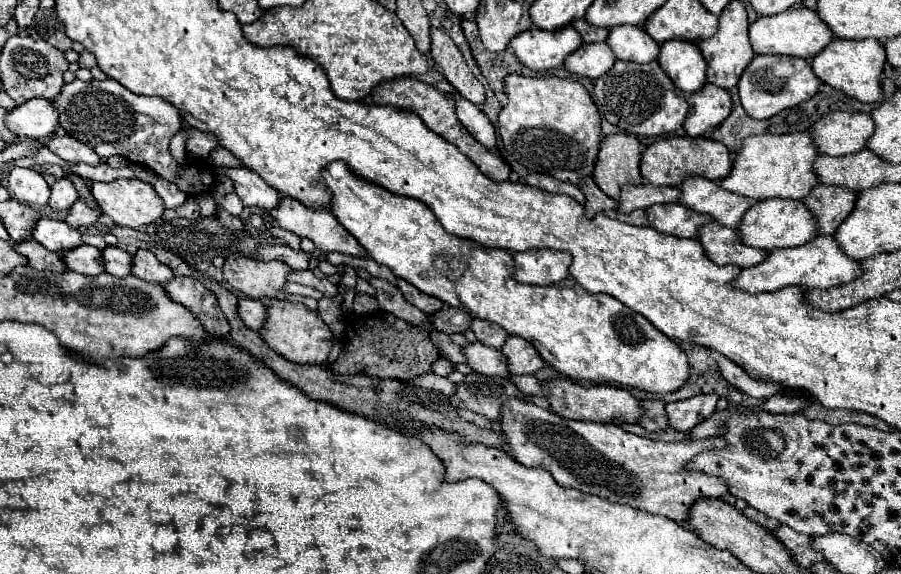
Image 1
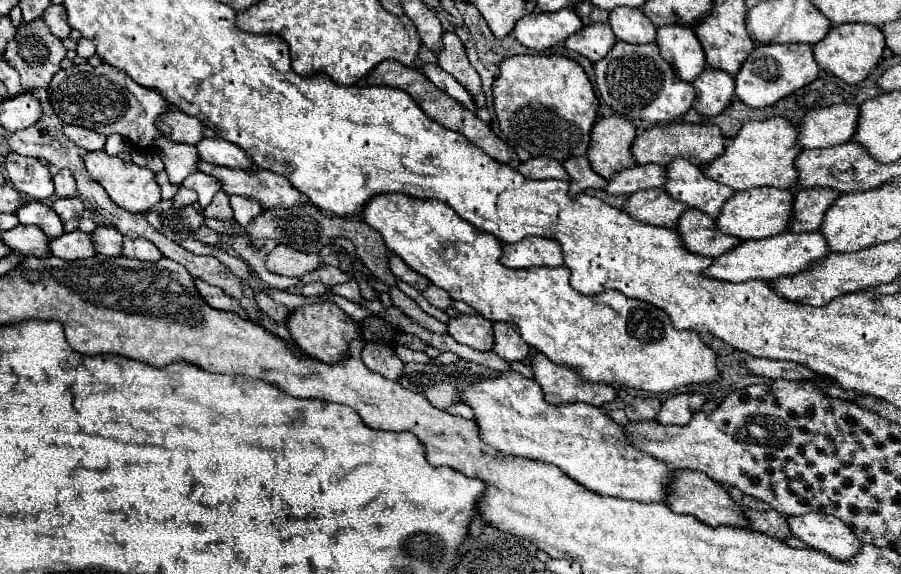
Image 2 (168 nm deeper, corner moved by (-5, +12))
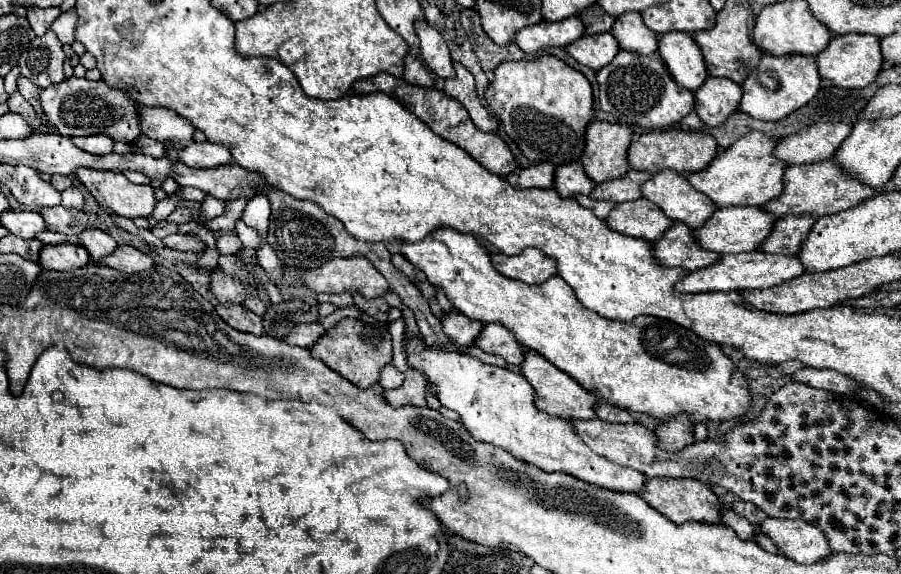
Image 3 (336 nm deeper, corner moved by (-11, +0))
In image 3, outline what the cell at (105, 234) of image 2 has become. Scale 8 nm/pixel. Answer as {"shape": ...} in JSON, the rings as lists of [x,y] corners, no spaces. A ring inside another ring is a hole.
{"shape":[[[95,228],[79,234],[79,244],[83,244],[87,248],[87,252],[91,254],[91,260],[95,264],[99,264],[105,256],[113,254],[113,250],[117,248],[117,242],[113,236],[109,236],[103,230],[95,230]]]}

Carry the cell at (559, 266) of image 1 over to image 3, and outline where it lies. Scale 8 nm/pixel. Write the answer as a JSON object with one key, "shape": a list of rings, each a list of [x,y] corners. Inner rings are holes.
{"shape":[[[525,248],[517,256],[493,254],[491,260],[497,272],[525,284],[543,284],[549,276],[557,274],[557,264],[553,262],[553,258],[545,256],[537,248]]]}

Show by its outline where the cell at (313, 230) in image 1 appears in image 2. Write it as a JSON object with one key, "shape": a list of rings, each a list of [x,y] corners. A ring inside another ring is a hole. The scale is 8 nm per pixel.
{"shape":[[[199,160],[197,166],[201,172],[217,178],[225,194],[253,196],[263,204],[263,208],[271,208],[271,206],[291,208],[299,202],[307,202],[307,198],[299,194],[299,190],[295,190],[291,182],[287,182],[287,178],[263,168],[241,170],[241,168],[215,166],[203,160]]]}

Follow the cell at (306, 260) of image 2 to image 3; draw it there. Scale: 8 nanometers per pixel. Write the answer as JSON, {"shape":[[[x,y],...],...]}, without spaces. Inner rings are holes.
{"shape":[[[333,258],[315,270],[301,274],[303,284],[313,292],[361,292],[377,298],[389,290],[387,280],[365,258]]]}

